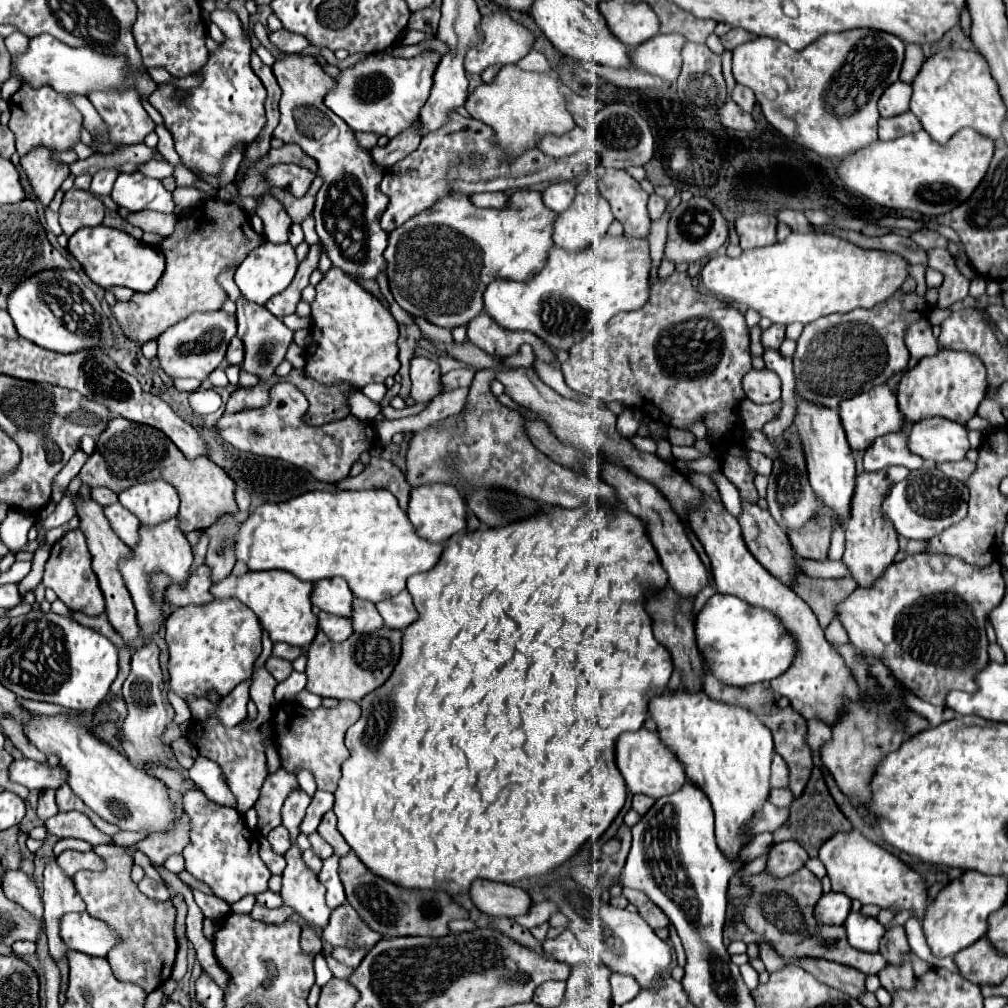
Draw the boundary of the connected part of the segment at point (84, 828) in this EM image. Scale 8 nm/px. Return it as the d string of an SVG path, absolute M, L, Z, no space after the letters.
M69 811L69 813L57 813L55 817L49 817L45 821L47 829L51 835L57 835L59 839L63 837L73 837L73 839L83 839L91 845L111 845L113 839L99 831L85 813L79 811Z

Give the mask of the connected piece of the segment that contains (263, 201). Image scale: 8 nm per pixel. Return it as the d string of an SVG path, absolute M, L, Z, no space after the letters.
M261 197L257 215L263 219L263 235L271 243L287 243L289 241L289 229L291 229L291 217L285 213L283 205L275 201L273 197Z

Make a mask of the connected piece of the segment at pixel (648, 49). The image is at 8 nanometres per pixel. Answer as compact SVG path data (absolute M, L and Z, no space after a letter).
M677 33L655 35L647 43L641 43L633 51L633 63L637 69L643 69L663 81L675 81L681 71L681 47L687 39Z

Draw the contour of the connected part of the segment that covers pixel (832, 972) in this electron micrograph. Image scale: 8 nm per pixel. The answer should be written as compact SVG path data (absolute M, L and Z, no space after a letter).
M799 959L797 965L809 971L817 981L829 987L837 987L839 991L853 995L855 999L859 999L859 995L865 991L865 973L853 967L837 965L825 959Z

